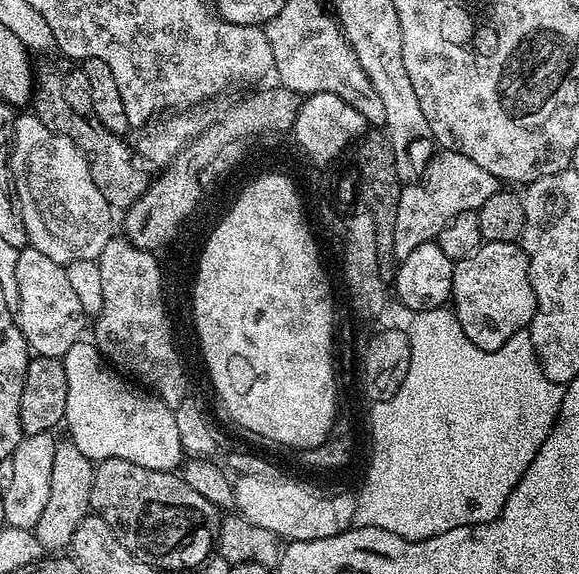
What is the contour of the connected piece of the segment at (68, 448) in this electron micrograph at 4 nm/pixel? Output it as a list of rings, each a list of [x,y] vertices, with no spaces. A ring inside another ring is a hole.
[[[70,440],[58,441],[55,448],[55,465],[51,468],[51,492],[47,496],[47,505],[39,515],[36,536],[42,551],[61,552],[72,547],[75,528],[91,513],[91,484],[95,462],[85,456]]]

